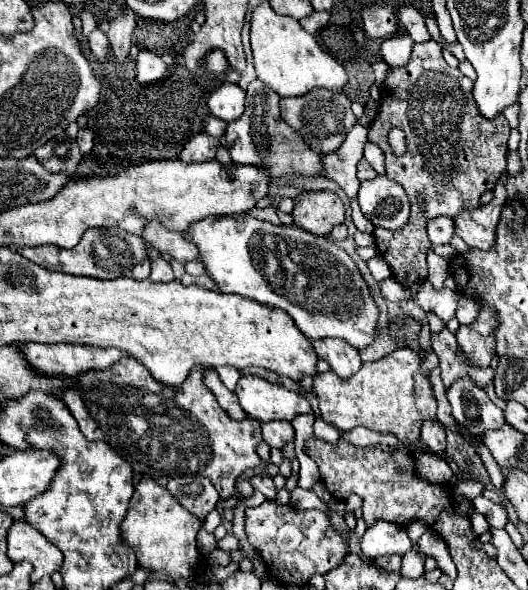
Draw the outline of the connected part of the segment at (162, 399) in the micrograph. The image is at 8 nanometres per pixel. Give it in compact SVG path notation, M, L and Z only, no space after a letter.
M127 357L107 371L75 377L81 391L65 393L63 403L79 423L87 441L105 441L121 453L135 473L159 485L173 477L201 475L213 483L221 499L237 497L241 501L239 493L235 493L237 479L245 471L261 465L257 455L257 445L263 441L261 423L251 417L243 421L231 419L209 389L205 389L201 371L193 369L183 385L171 389L169 385L157 385L145 365Z

